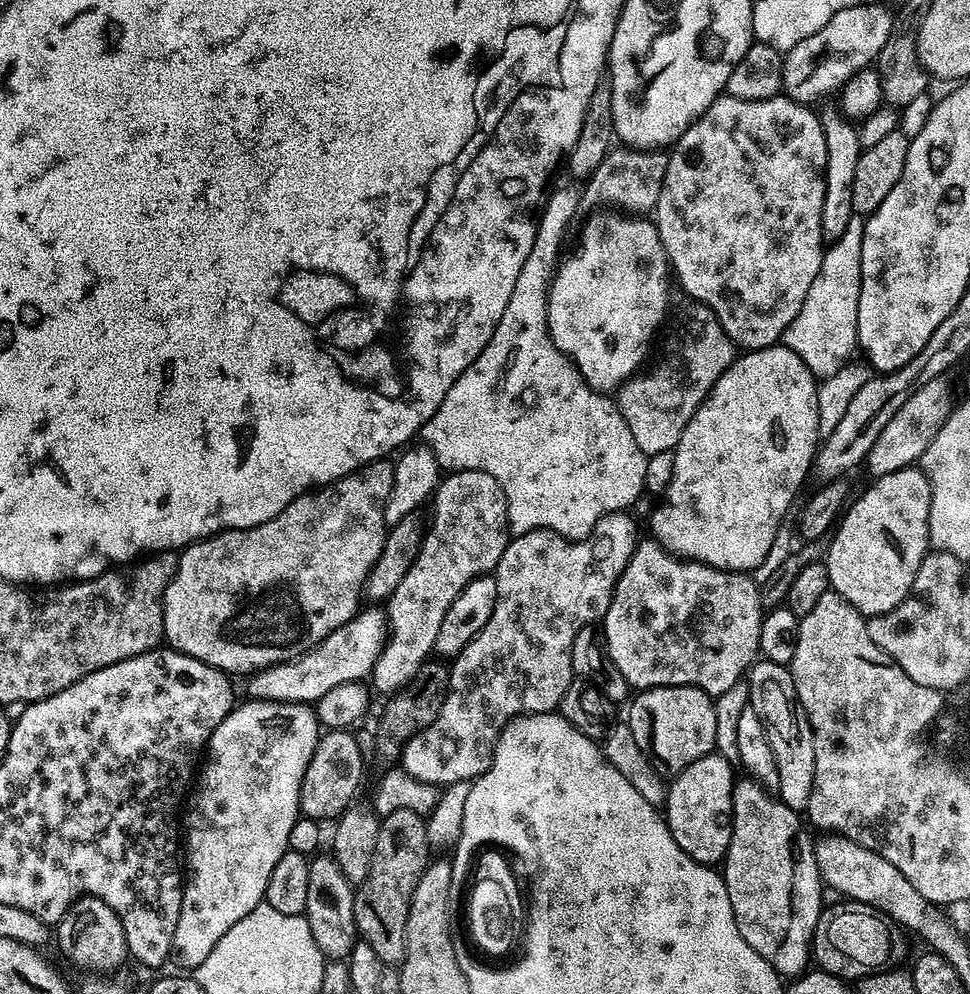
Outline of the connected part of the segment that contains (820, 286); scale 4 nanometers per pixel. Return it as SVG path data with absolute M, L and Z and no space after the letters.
M853 214L848 222L848 225L846 226L844 233L842 233L838 239L831 241L831 243L825 247L819 259L820 269L818 270L818 274L814 278L814 282L810 282L810 290L806 290L806 298L802 302L802 306L798 310L793 321L790 322L790 324L786 326L784 330L782 337L782 343L784 347L794 350L794 354L798 354L798 358L800 358L802 362L806 364L809 370L811 370L813 376L817 378L832 376L834 373L836 373L836 371L838 371L839 368L841 368L841 366L846 363L849 357L851 357L848 355L850 355L852 351L855 353L858 348L856 342L856 327L858 326L858 294L860 293L860 271L862 270L862 234L864 233L864 222L865 217Z

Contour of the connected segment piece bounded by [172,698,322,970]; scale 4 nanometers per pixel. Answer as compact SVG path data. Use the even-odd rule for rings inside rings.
M251 698L245 701L245 704L237 703L226 718L222 718L208 739L206 757L209 764L205 766L204 773L198 776L200 789L196 792L196 804L189 808L187 805L186 808L186 883L183 885L182 906L172 947L174 956L188 970L201 964L222 934L234 926L234 922L246 918L246 914L250 914L250 910L257 908L264 900L270 870L278 866L278 858L288 851L290 830L294 822L301 819L302 778L322 735L322 725L309 705Z

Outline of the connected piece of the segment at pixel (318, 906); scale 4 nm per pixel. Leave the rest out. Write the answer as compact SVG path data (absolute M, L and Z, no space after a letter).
M316 854L308 861L310 886L306 889L306 906L302 915L308 920L310 934L318 942L318 950L328 960L343 961L358 942L356 923L354 922L354 885L342 874L338 862L330 854Z

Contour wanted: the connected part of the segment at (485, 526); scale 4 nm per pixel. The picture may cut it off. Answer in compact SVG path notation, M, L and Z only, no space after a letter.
M482 470L449 471L437 484L435 492L430 497L431 504L432 521L426 524L420 549L416 551L416 557L406 570L402 582L398 582L398 586L386 601L386 639L384 648L381 649L380 656L370 673L370 681L372 680L373 684L371 687L373 689L376 687L378 691L384 692L383 694L399 692L412 681L420 665L429 659L435 647L438 626L442 624L442 618L446 618L450 602L458 598L461 590L474 577L491 573L495 569L510 539L506 498L498 482L494 482L494 478L490 478L490 474Z

